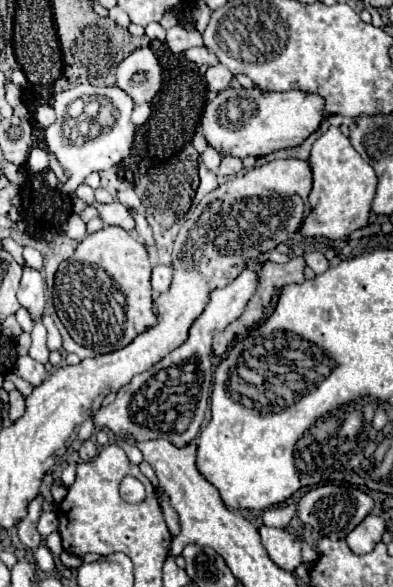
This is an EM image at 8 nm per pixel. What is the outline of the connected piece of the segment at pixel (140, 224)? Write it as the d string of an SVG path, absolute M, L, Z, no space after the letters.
M130 210L130 214L132 214L134 220L136 220L136 232L138 232L138 236L144 240L146 246L152 246L152 244L154 244L152 230L150 230L150 226L148 226L148 222L146 222L142 210Z

